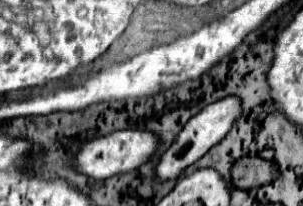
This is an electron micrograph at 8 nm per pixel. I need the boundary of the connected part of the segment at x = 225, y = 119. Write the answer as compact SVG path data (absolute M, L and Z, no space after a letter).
M225 96L225 98L205 106L197 116L193 116L185 124L185 128L179 132L175 142L161 156L161 160L157 164L157 176L161 180L177 178L187 166L191 166L195 160L199 160L203 154L207 154L207 150L211 146L221 142L221 138L225 138L229 134L229 130L235 126L235 122L237 122L237 118L241 118L241 114L243 114L243 102L241 102L239 96Z

